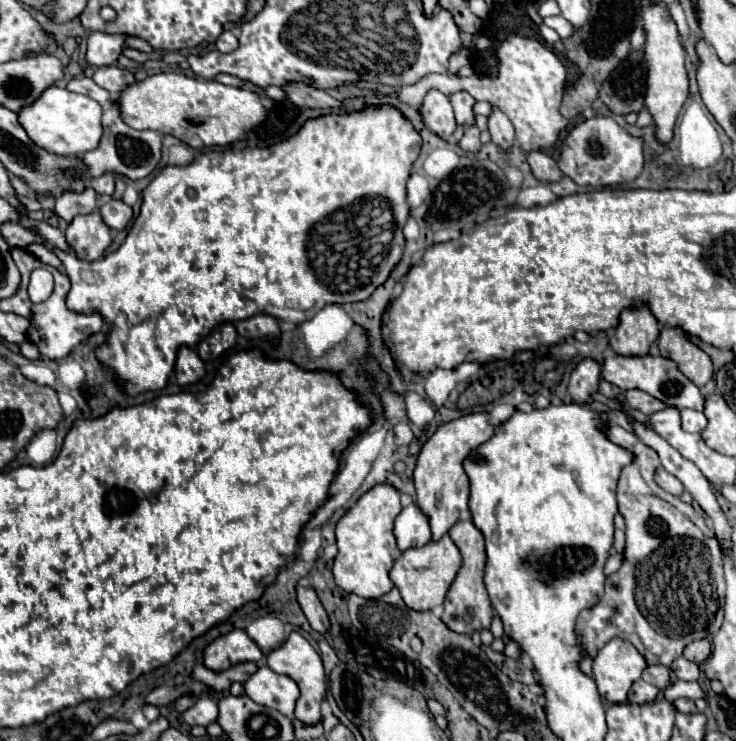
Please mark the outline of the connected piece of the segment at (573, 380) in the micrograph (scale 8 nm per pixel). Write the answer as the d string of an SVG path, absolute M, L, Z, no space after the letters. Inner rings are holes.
M584 359L576 365L570 375L568 393L574 403L586 405L592 403L592 395L598 391L600 385L600 365L592 359Z

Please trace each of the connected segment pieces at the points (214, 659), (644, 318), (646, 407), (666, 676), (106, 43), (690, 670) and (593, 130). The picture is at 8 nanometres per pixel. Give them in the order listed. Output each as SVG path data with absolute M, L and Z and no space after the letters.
M234 629L228 635L222 635L214 643L210 643L204 651L204 665L212 671L224 671L230 665L244 661L258 663L262 659L264 655L260 647L242 629Z
M648 307L626 309L620 315L618 327L610 333L610 347L624 357L644 357L658 335L660 325Z
M638 389L626 391L626 393L624 393L624 397L626 397L626 403L628 403L630 407L640 409L640 411L642 411L642 413L646 413L646 415L652 415L652 413L656 413L656 411L660 411L660 409L666 409L666 407L668 407L666 403L660 403L658 399Z
M652 665L652 667L644 669L642 679L652 683L658 689L664 689L670 683L670 673L668 673L668 667L664 667L664 665Z
M92 33L88 37L88 53L86 59L92 67L102 67L102 65L114 65L118 57L122 55L126 45L124 35L108 35L108 33Z
M684 657L674 659L674 663L672 663L670 667L672 667L674 675L676 675L678 679L684 679L684 681L696 681L698 675L700 675L700 667L698 667L696 663L684 659Z
M592 115L590 119L578 123L562 141L560 171L570 177L578 185L602 187L614 183L634 181L642 173L644 165L644 139L630 135L624 127L620 127L610 115Z

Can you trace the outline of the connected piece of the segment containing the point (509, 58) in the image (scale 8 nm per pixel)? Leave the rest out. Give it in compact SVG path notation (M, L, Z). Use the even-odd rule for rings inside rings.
M512 35L504 43L500 43L496 49L496 55L500 61L496 77L474 75L468 79L460 79L460 77L454 77L452 73L444 73L444 75L432 73L432 75L426 75L420 83L402 87L400 99L412 107L418 107L424 95L432 87L442 91L444 95L452 95L460 89L466 89L474 99L490 101L492 105L498 105L508 115L508 119L516 127L516 143L526 153L552 147L560 131L568 125L568 119L562 117L558 111L560 101L562 101L564 83L566 83L566 69L562 61L550 49L546 49L540 41L520 37L520 35Z

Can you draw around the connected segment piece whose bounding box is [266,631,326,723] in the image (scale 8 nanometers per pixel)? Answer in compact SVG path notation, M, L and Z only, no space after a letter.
M290 633L290 637L280 645L276 647L268 657L266 657L266 663L272 671L276 673L282 673L282 675L288 675L296 681L296 685L300 687L300 697L296 701L296 711L294 711L294 717L304 721L304 723L316 723L320 721L320 701L324 699L324 693L326 693L326 675L324 675L324 665L322 665L322 659L320 655L314 651L314 647L298 633Z

